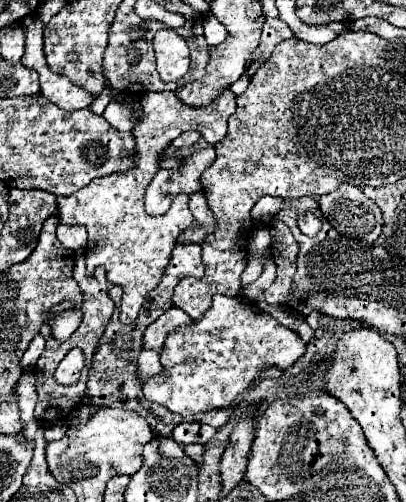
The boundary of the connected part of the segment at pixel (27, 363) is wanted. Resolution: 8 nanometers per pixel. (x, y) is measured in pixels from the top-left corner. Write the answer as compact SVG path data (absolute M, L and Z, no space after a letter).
M36 335L36 337L32 339L32 343L28 345L28 349L24 351L22 359L20 359L20 365L22 365L22 369L34 367L42 351L44 351L44 337L42 337L42 335Z

